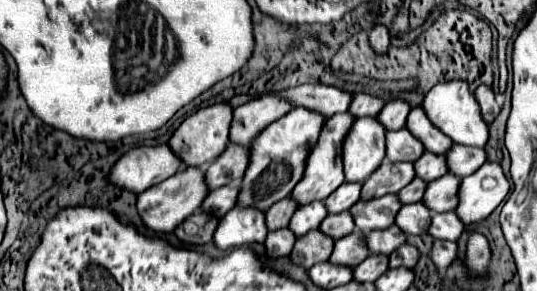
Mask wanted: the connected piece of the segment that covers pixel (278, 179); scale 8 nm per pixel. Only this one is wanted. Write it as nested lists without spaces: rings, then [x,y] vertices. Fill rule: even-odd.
[[[291,109],[281,119],[267,125],[253,141],[249,151],[249,165],[239,185],[237,205],[239,207],[253,207],[259,211],[267,211],[273,203],[289,197],[291,189],[299,183],[305,159],[309,149],[319,139],[319,129],[323,127],[323,117],[319,113],[311,113],[309,109]]]

